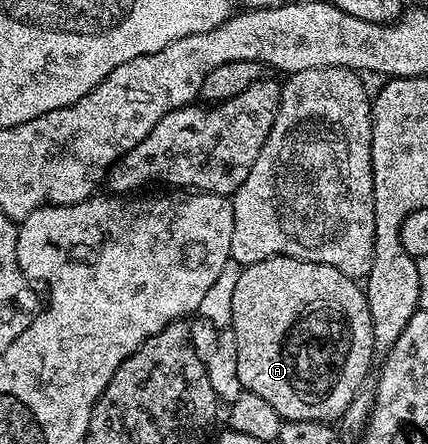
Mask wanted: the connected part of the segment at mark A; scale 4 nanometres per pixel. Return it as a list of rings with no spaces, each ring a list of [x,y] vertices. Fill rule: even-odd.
[[[276,256],[268,260],[260,260],[251,266],[242,267],[242,275],[236,280],[236,288],[232,291],[232,320],[230,326],[234,331],[236,340],[236,372],[240,376],[243,391],[261,396],[276,408],[276,412],[287,422],[300,420],[316,420],[317,422],[330,422],[341,419],[343,412],[352,404],[359,390],[363,389],[366,373],[374,362],[376,347],[374,345],[374,329],[372,316],[368,308],[365,289],[355,279],[344,276],[344,272],[336,272],[328,264],[305,262],[295,258]]]

